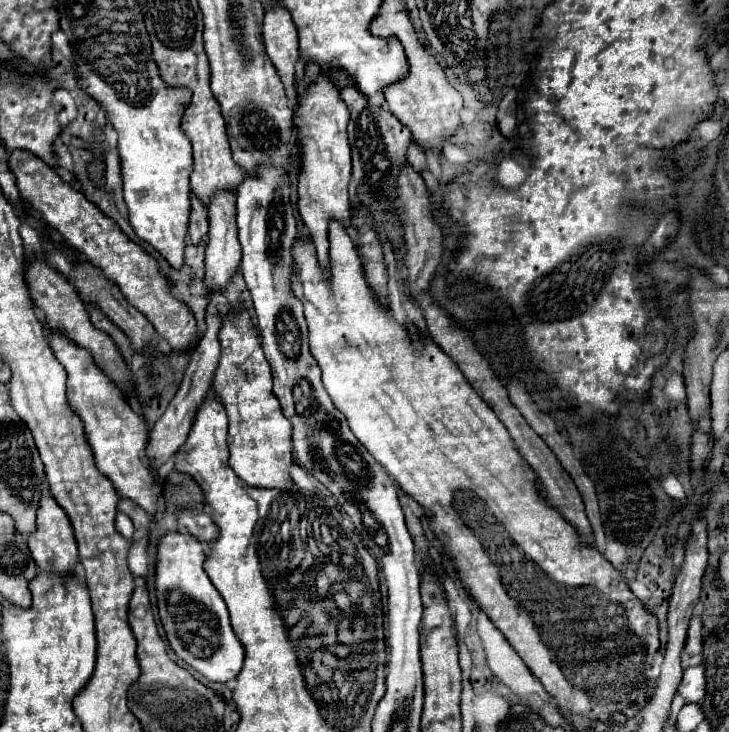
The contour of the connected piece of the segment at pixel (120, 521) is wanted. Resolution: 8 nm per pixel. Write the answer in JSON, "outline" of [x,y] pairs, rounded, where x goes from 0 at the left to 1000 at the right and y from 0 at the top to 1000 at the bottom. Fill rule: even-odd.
{"outline":[[[160,701],[160,709],[158,709],[158,720],[160,725],[174,736],[174,739],[182,739],[182,728],[185,728],[185,720],[182,720],[182,712],[171,704],[171,701]]]}

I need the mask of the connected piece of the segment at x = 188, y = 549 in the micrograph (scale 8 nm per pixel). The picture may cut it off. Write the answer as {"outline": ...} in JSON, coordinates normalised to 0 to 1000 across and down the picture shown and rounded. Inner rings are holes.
{"outline":[[[248,725],[221,734],[215,753],[215,829],[226,867],[243,898],[289,933],[311,933],[328,922],[336,887],[320,865],[306,816],[278,777],[281,764],[281,745],[265,731]]]}

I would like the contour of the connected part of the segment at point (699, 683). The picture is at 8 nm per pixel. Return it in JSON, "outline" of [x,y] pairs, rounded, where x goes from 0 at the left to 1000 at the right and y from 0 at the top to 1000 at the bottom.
{"outline":[[[964,908],[940,914],[937,930],[929,944],[940,955],[940,960],[956,960],[967,949],[967,922],[964,919],[967,919]]]}

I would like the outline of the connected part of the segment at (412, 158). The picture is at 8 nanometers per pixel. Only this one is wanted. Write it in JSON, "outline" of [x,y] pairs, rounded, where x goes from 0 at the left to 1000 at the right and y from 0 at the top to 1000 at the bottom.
{"outline":[[[564,195],[561,201],[561,209],[558,209],[558,220],[561,225],[572,234],[572,236],[580,236],[586,234],[586,220],[583,220],[583,206],[578,206],[569,195]]]}

